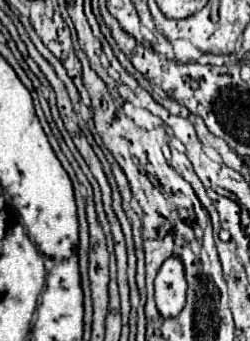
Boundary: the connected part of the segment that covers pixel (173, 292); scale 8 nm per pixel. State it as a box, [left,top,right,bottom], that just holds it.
[156,256,186,318]

